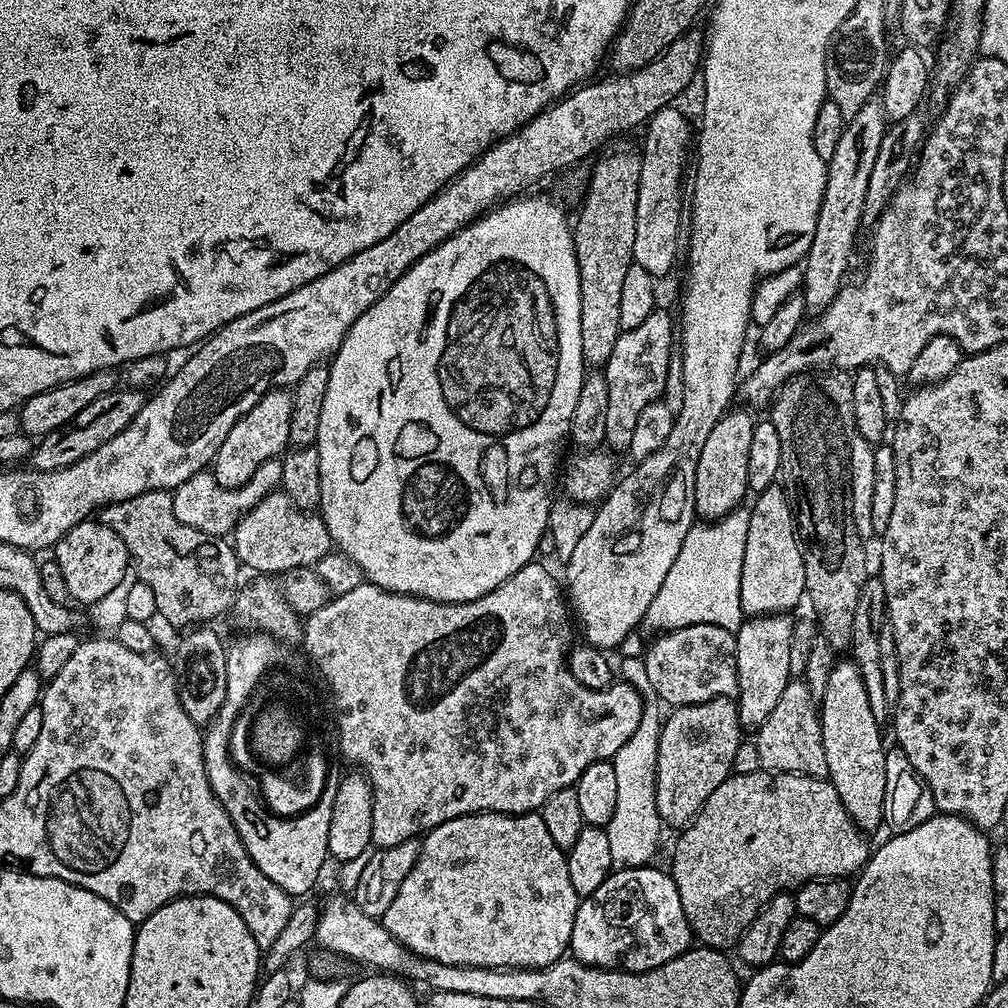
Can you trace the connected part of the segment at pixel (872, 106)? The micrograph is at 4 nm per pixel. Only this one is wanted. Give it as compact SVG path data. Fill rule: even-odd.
M879 99L868 100L866 106L862 106L862 110L845 123L842 139L838 142L837 149L834 150L834 158L826 162L828 177L822 206L818 212L818 226L814 228L814 242L810 242L808 255L802 261L804 273L802 295L805 313L824 312L826 306L834 302L834 298L846 283L844 275L847 274L848 267L852 264L852 255L856 252L856 235L862 232L862 206L866 206L866 186L870 183L870 174L873 173L874 162L878 159L878 148L882 146L885 127L886 117Z

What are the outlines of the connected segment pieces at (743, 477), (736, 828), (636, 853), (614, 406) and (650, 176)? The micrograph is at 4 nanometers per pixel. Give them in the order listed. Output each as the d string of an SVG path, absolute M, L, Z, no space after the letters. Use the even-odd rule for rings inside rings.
M729 410L710 430L698 458L698 474L694 474L694 502L696 514L701 521L722 519L745 503L748 491L748 468L750 459L750 438L754 438L754 416L751 411ZM752 415L752 416L751 416Z
M767 770L754 774L733 774L726 777L722 786L718 786L718 790L714 790L714 794L710 794L710 798L706 798L702 810L692 819L692 823L677 836L680 837L677 838L676 849L672 852L670 874L678 886L678 898L682 898L682 910L686 914L688 925L692 927L693 937L701 945L721 950L728 950L731 944L732 947L739 945L741 934L752 925L754 918L770 902L770 898L774 898L780 892L800 888L812 880L851 877L857 870L863 869L870 855L869 837L856 827L850 814L846 814L846 806L842 806L842 802L838 798L838 790L834 790L834 786L826 778L773 774Z
M643 671L630 673L626 680L644 697L644 713L642 722L638 722L638 730L634 730L634 734L626 738L622 750L618 750L618 754L611 759L614 774L618 778L618 802L614 805L614 818L610 818L607 829L613 865L621 868L643 868L655 861L652 859L660 848L662 821L656 809L656 755L660 741L662 701L652 691Z
M664 306L656 307L644 321L634 330L621 332L618 342L614 342L614 350L610 353L610 358L602 366L604 377L606 378L606 390L610 390L610 402L606 409L606 434L604 444L609 449L627 450L630 446L630 438L634 434L634 426L638 423L638 414L650 406L650 402L661 399L666 386L666 378L670 370L670 362L674 358L674 316L664 309Z
M669 106L650 117L644 132L644 148L640 152L638 178L638 230L634 234L634 263L642 266L654 278L664 276L676 264L676 255L682 252L680 211L686 208L684 167L689 167L688 147L694 144L694 128L676 109Z

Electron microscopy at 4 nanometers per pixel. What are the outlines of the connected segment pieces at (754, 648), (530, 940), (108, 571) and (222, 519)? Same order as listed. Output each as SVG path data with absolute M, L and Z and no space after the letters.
M788 614L754 616L745 619L735 632L736 669L738 670L738 707L740 727L755 730L770 718L770 710L778 703L790 679L790 634L793 617Z
M477 812L471 816L459 816L450 822L442 822L432 828L420 840L420 853L413 869L406 874L394 902L382 917L382 923L398 942L402 942L414 954L437 960L450 966L482 966L483 968L545 968L556 960L565 959L572 942L574 914L578 910L582 897L570 886L570 870L565 849L554 846L546 822L536 812L525 812L522 816L506 816L502 812Z
M96 518L86 519L71 528L57 542L54 559L66 578L69 597L73 601L81 600L87 606L96 605L114 586L125 580L130 572L128 551L122 538Z
M283 459L267 460L254 470L250 482L246 482L241 488L227 488L217 482L211 471L205 470L194 474L182 486L178 486L172 492L172 505L174 506L174 518L178 522L186 522L186 526L194 526L194 530L202 530L206 534L227 537L235 529L237 522L250 511L262 498L266 498L271 492L280 488L282 478Z

